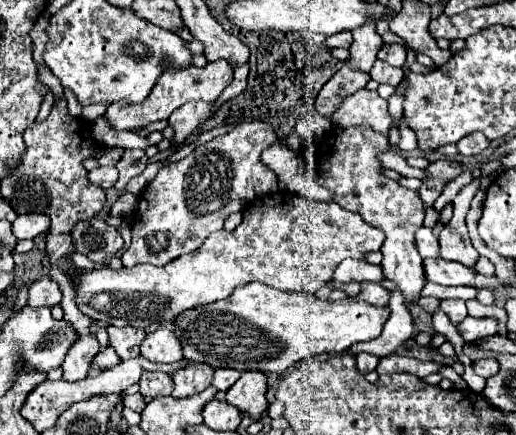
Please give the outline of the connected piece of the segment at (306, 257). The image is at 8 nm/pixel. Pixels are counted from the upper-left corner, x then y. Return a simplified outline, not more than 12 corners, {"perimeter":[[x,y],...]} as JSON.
{"perimeter":[[302,194],[166,266],[78,276],[78,308],[146,328],[264,282],[314,294],[382,230]]}

